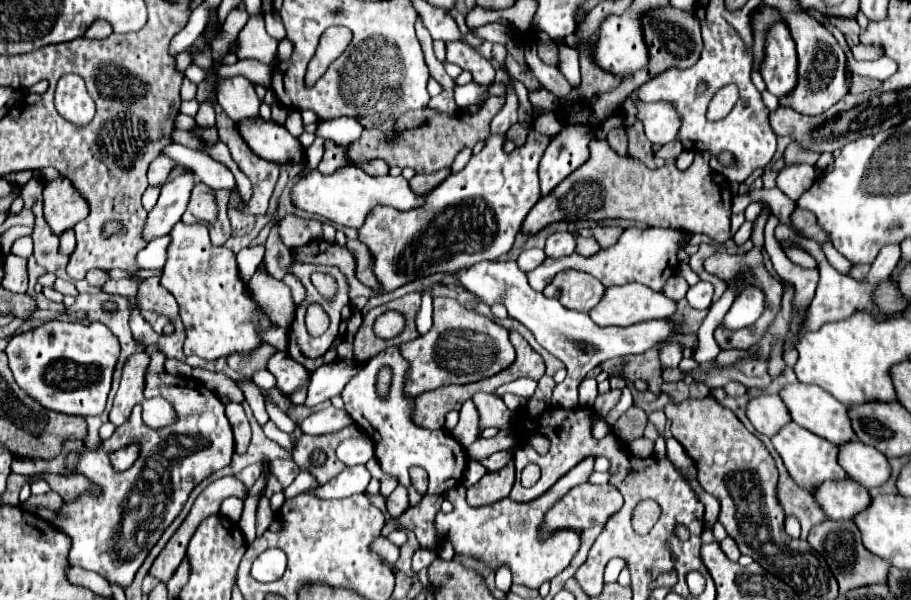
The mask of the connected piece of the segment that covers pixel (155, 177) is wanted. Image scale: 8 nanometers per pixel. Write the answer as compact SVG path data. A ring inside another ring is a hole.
M165 154L157 156L149 166L149 184L151 186L163 186L171 174L171 170L177 166L177 162Z

